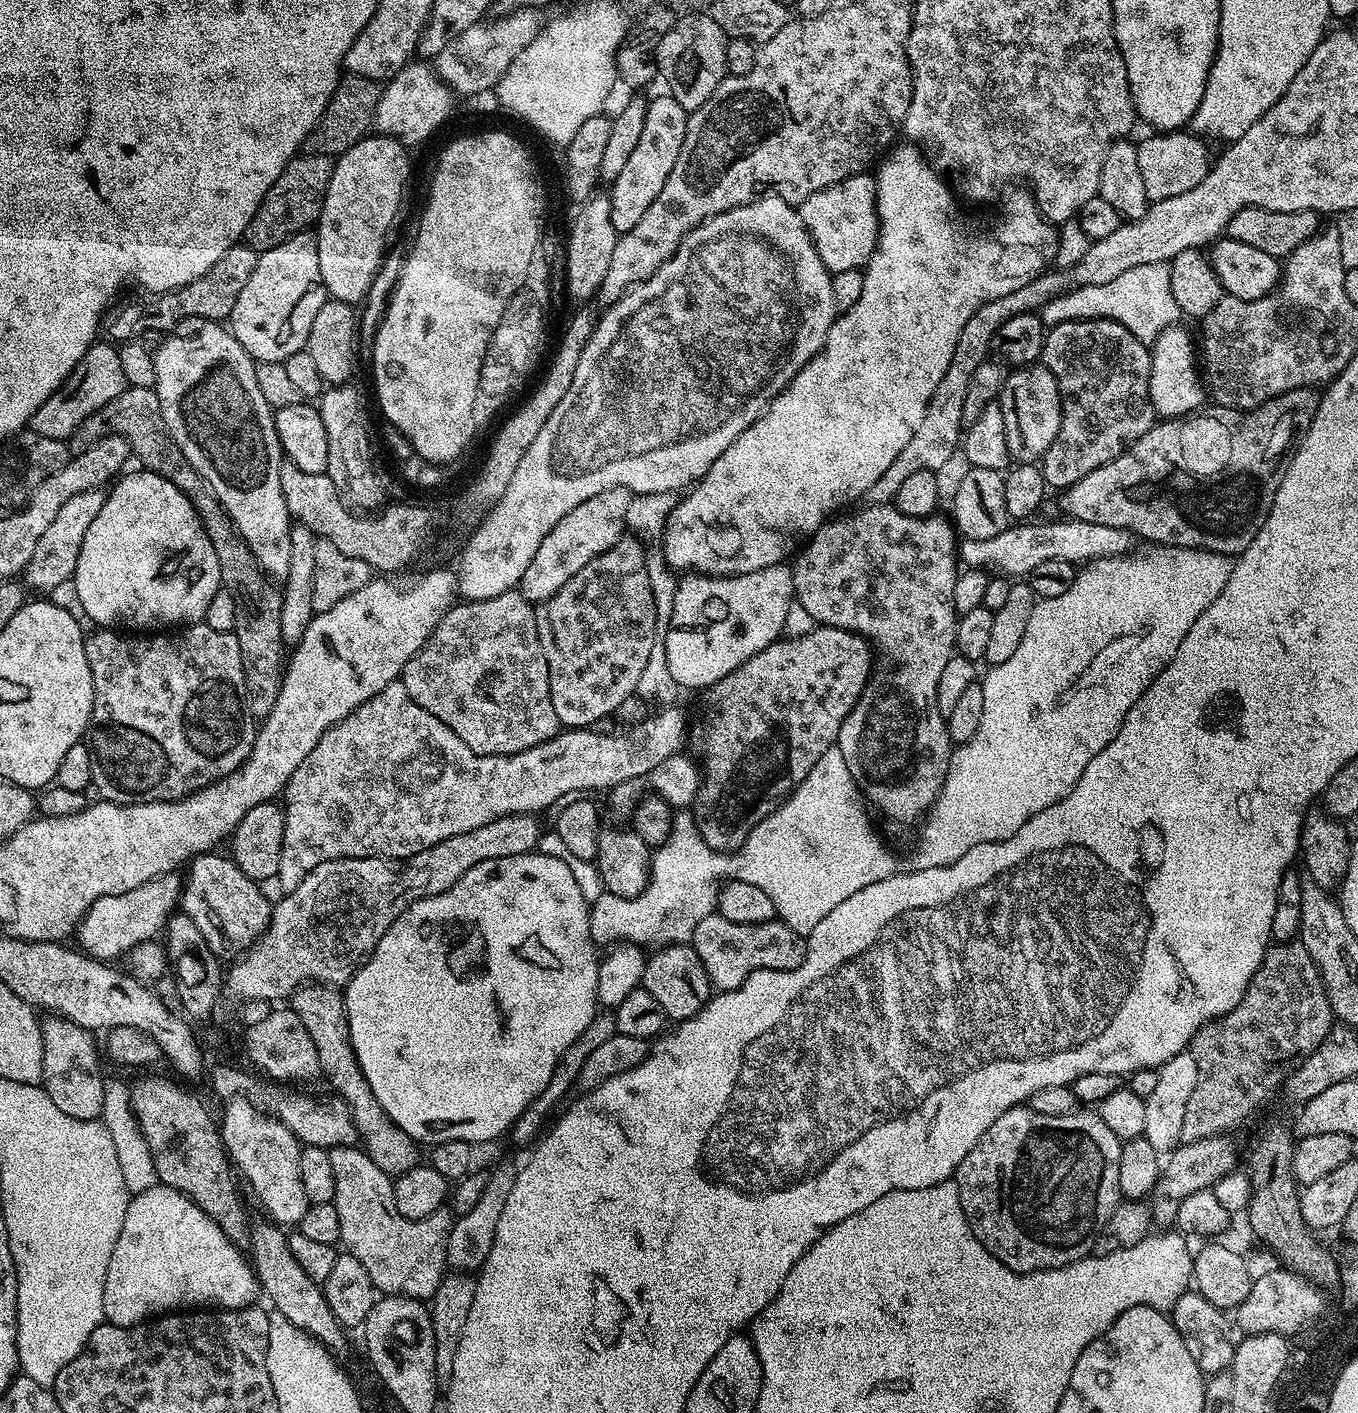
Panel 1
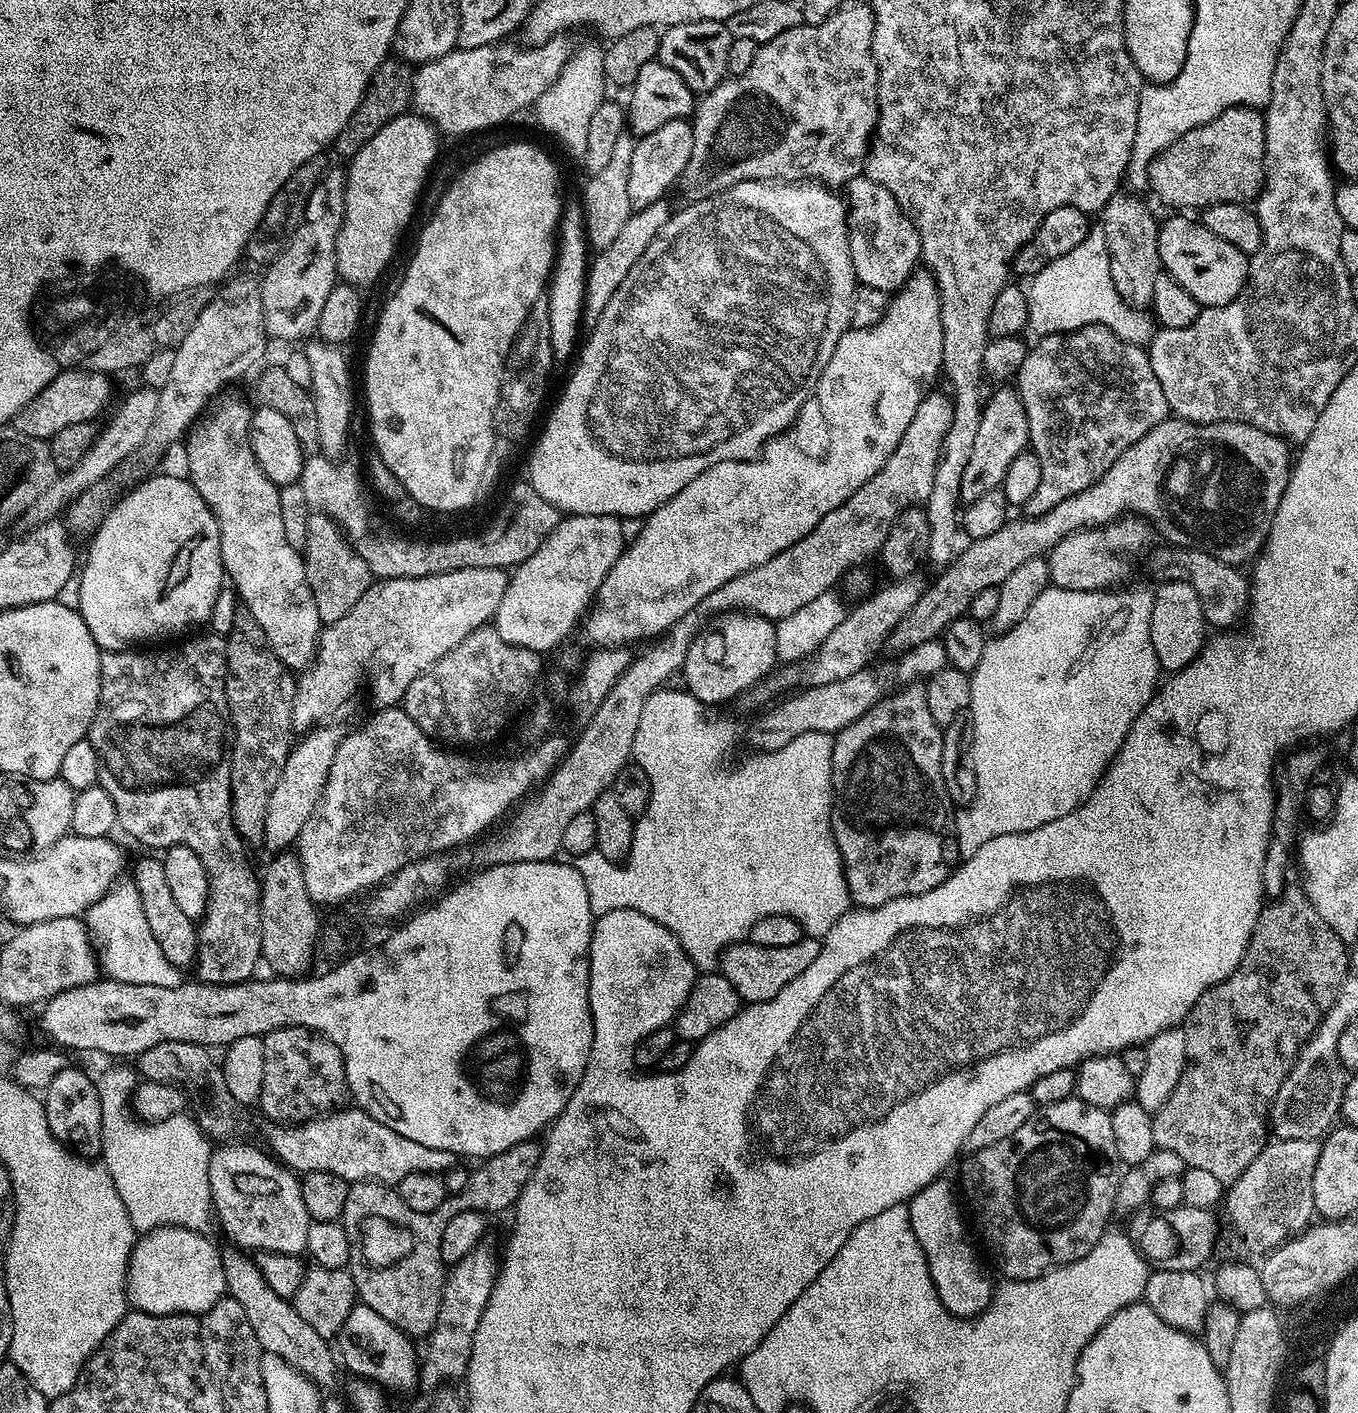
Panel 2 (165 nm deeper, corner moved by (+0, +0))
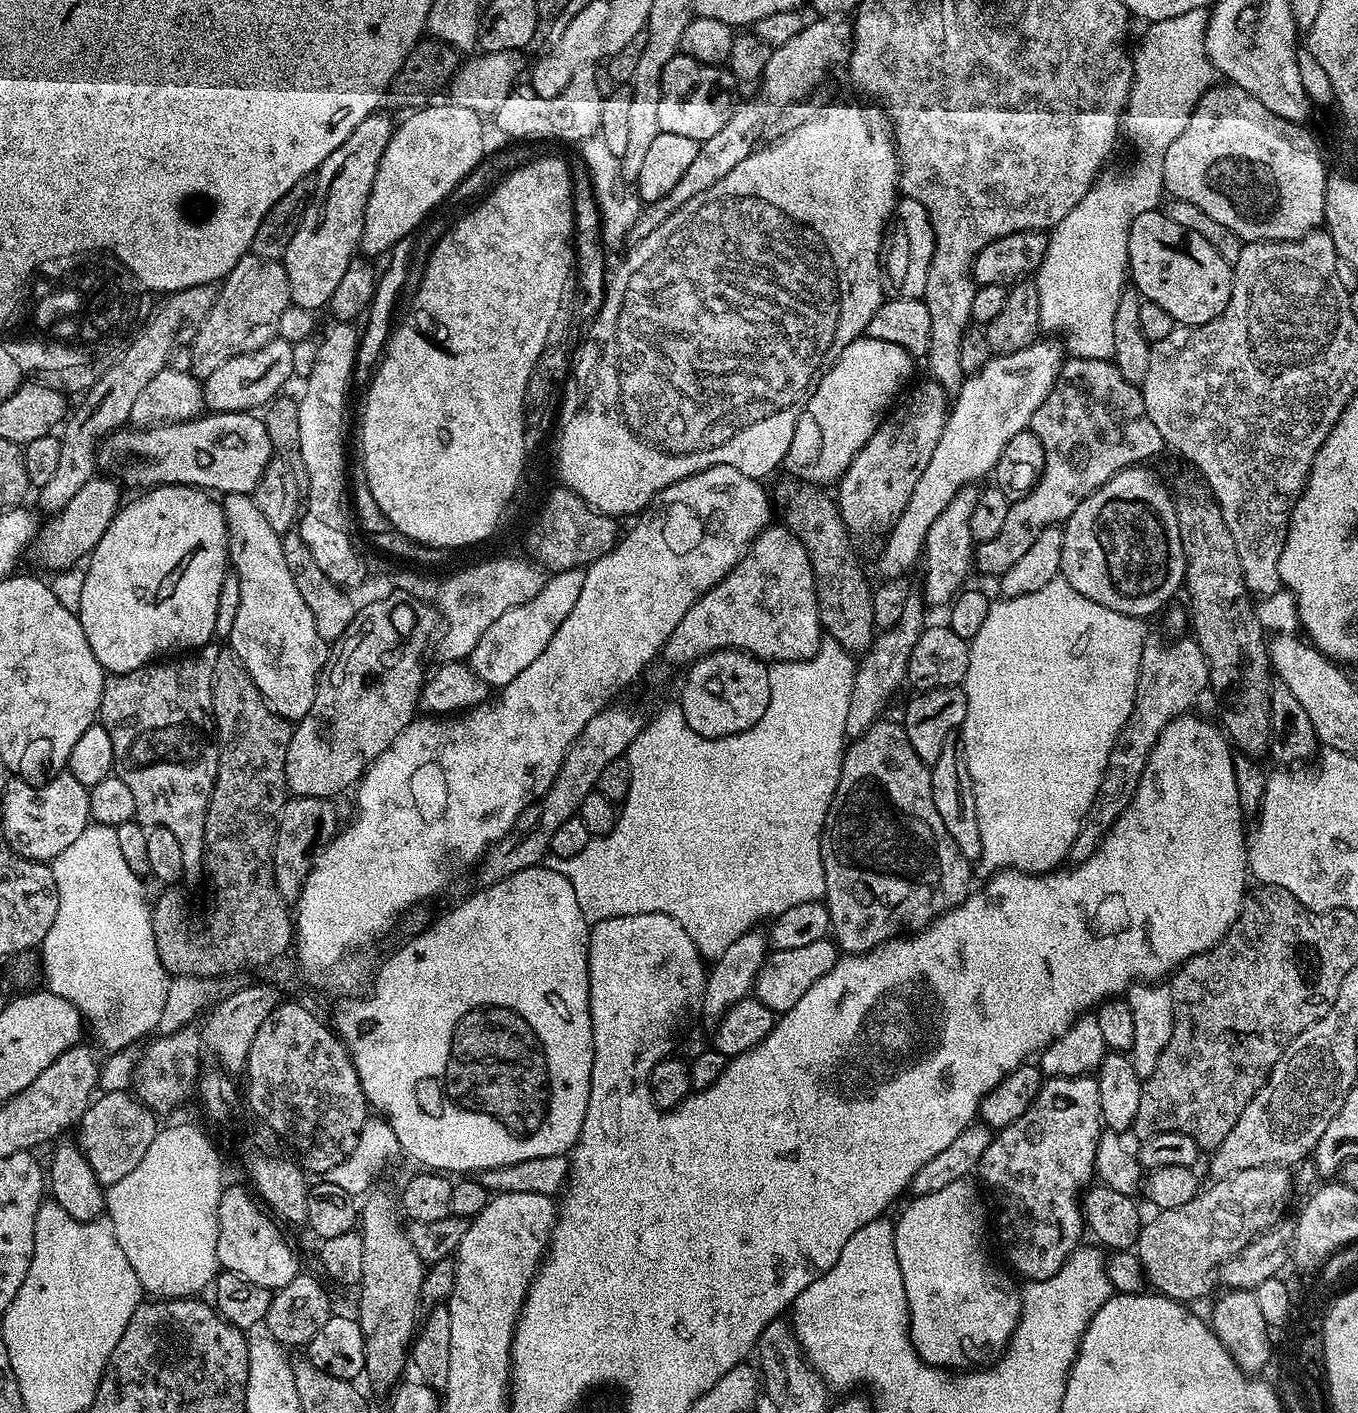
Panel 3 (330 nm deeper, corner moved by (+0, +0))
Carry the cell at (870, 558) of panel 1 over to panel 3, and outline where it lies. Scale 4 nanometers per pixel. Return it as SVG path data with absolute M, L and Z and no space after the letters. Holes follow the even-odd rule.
M877 722L874 726L866 732L866 734L859 737L859 739L851 741L844 749L844 761L840 767L840 777L838 778L838 786L836 787L836 793L832 796L832 805L828 807L828 817L824 823L824 834L820 837L820 849L822 850L822 866L824 867L824 877L826 878L826 890L824 891L823 903L828 906L828 913L830 914L830 922L832 923L830 932L834 937L835 943L838 945L839 951L844 954L859 954L861 952L871 952L872 949L878 947L880 944L884 944L888 940L894 940L903 937L905 934L911 934L914 932L921 932L924 928L927 928L932 921L938 917L943 916L945 912L956 908L962 903L966 897L970 894L972 884L972 868L973 865L961 854L958 850L958 846L954 846L954 838L950 838L950 834L946 831L945 824L942 823L942 818L938 814L938 809L934 806L934 794L932 793L932 769L929 765L922 762L922 758L918 758L918 754L914 750L914 746L910 746L910 738L906 738L903 727L899 723L896 724L884 724L885 722Z

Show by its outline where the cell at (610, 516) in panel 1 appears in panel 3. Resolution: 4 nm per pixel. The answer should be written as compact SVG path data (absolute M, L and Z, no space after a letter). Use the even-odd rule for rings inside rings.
M578 568L549 575L533 600L506 610L506 614L478 638L478 646L474 646L470 667L476 677L496 690L518 678L518 674L546 650L550 638L554 638L554 630L566 622L566 614L574 610L574 602L578 602L578 594L582 594L583 581L584 572Z

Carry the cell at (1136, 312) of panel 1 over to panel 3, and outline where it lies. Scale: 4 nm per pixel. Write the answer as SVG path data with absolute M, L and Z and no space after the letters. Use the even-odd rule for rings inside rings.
M1205 9L1186 10L1186 14L1178 14L1178 18L1166 18L1158 20L1147 25L1148 33L1144 36L1144 41L1140 44L1140 49L1134 52L1132 62L1132 89L1130 90L1130 98L1128 99L1128 107L1122 117L1123 129L1129 132L1134 139L1140 143L1140 157L1136 160L1136 165L1129 170L1125 176L1116 176L1113 180L1097 183L1088 191L1086 198L1082 198L1082 202L1078 202L1078 206L1074 206L1074 210L1070 210L1070 214L1066 214L1066 218L1062 218L1062 222L1058 222L1056 227L1051 229L1048 236L1048 249L1044 255L1044 260L1034 273L1034 279L1038 286L1038 310L1040 311L1040 327L1045 333L1056 334L1052 332L1064 332L1063 347L1066 349L1069 357L1077 356L1078 358L1094 358L1095 360L1111 360L1114 354L1114 310L1118 310L1118 302L1126 291L1126 277L1129 275L1128 270L1128 235L1130 234L1130 226L1134 222L1134 218L1138 218L1138 214L1146 214L1147 212L1157 211L1161 207L1162 201L1165 199L1164 190L1164 159L1166 158L1166 150L1170 150L1170 142L1174 142L1174 138L1178 138L1178 134L1182 134L1182 130L1186 130L1186 122L1190 122L1190 114L1194 114L1194 110L1198 106L1198 102L1202 98L1202 94L1206 94L1208 89L1217 83L1218 73L1212 67L1212 62L1207 54L1207 48L1204 45L1204 35L1207 32L1209 13Z

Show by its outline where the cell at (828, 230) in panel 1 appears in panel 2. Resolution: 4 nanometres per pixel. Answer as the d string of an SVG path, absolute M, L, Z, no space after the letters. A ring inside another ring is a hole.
M867 174L856 176L846 186L848 209L848 241L850 262L857 281L863 287L882 290L889 294L903 288L921 263L918 230L908 215L898 206L894 194L886 186L878 186Z

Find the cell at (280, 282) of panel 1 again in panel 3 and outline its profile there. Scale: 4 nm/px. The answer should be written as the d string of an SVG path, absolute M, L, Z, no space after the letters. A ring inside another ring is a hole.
M384 110L373 112L365 120L358 122L358 126L354 126L354 134L350 134L350 138L346 138L346 142L342 142L342 146L338 146L338 150L334 150L334 154L330 154L330 158L326 158L326 162L322 162L322 166L315 173L316 192L304 211L304 217L294 238L290 238L290 246L286 246L286 254L282 261L286 278L290 282L293 304L313 310L323 309L330 294L334 294L334 289L338 287L342 274L346 274L346 266L350 266L350 262L357 255L362 238L366 202L370 198L374 174L378 174L378 166L390 142L393 129L394 120L391 120Z

